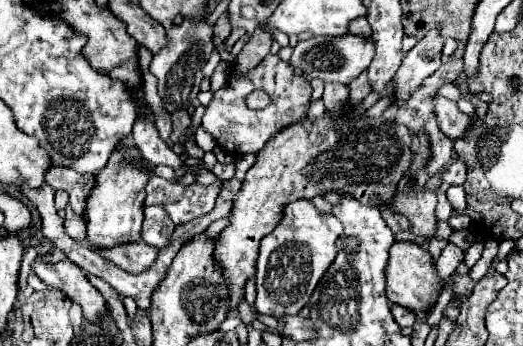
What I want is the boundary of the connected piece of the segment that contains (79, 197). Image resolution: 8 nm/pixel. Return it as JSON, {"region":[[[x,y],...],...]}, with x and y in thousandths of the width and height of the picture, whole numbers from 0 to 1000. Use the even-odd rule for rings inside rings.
{"region":[[[98,480],[98,491],[90,491],[90,503],[86,503],[86,526],[98,543],[120,543],[132,561],[136,601],[147,618],[159,618],[166,561],[182,538],[182,509],[178,503],[151,503],[151,497],[136,491],[136,486],[105,486],[105,480]]]}

